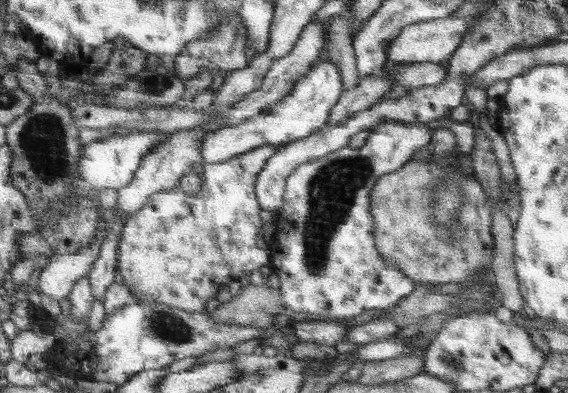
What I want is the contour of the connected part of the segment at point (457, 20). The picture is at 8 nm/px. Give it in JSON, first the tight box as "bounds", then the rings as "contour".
{"bounds":[386,17,473,63],"contour":[[[451,17],[436,18],[407,25],[388,44],[386,55],[390,62],[413,63],[439,63],[443,59],[449,59],[465,36],[467,29],[473,24],[473,18]]]}

